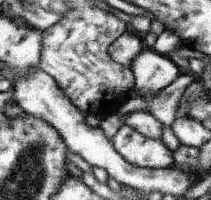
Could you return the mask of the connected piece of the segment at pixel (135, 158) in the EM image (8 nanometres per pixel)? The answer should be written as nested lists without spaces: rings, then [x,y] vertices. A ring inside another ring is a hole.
[[[124,124],[115,137],[112,145],[125,161],[144,168],[167,168],[174,166],[173,154],[162,139],[149,139],[139,131]]]

